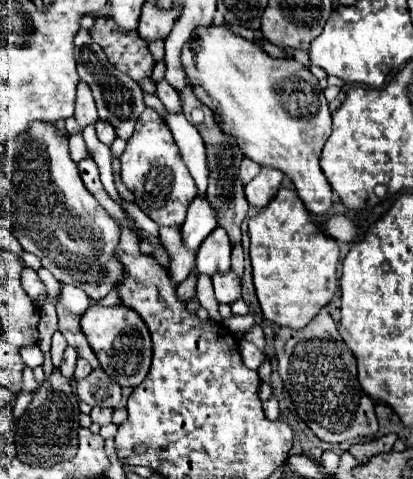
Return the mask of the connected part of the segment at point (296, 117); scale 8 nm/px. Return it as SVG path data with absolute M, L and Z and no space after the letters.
M224 25L196 29L194 43L186 45L182 51L182 63L186 67L186 75L190 79L190 85L194 85L198 99L214 111L224 133L236 135L244 155L264 167L280 169L284 175L292 179L300 199L304 201L304 207L312 215L326 215L332 209L334 201L332 187L324 171L320 169L318 157L330 135L332 119L324 93L318 93L318 79L308 69L296 67L296 63L280 63L280 59L268 57L252 41L234 35Z

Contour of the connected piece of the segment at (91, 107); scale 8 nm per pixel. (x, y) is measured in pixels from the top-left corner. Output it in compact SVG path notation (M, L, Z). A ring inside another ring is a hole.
M78 83L78 99L76 99L76 111L74 111L74 119L78 121L78 125L88 125L98 121L98 113L96 113L96 105L90 93L88 83Z

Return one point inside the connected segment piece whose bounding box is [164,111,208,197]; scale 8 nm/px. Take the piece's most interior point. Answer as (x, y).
(191, 147)

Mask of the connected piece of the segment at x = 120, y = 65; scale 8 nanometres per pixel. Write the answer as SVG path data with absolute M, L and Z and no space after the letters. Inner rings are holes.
M98 17L90 29L92 39L104 49L108 61L134 81L152 75L154 57L146 41L138 31L116 31L116 25L108 17Z

